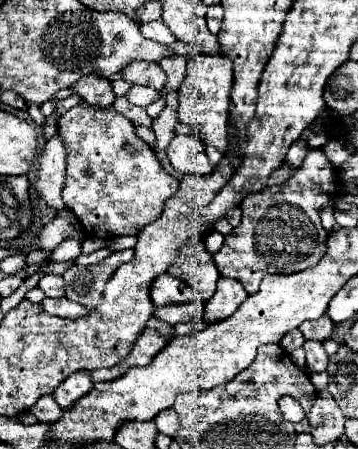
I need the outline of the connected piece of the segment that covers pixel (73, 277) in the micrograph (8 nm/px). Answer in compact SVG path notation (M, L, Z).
M126 249L126 251L116 251L108 259L94 265L86 265L86 267L70 265L62 275L66 281L66 297L88 309L94 309L102 299L106 281L122 263L128 263L132 257L134 251Z

